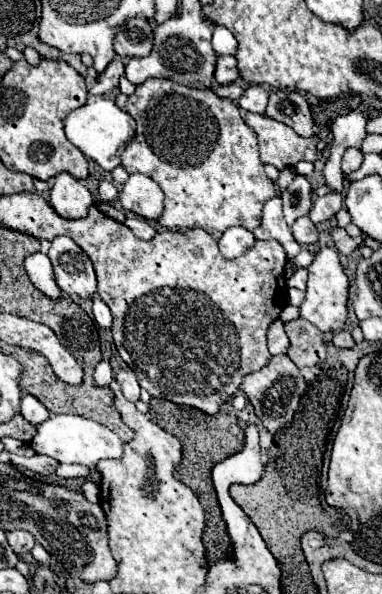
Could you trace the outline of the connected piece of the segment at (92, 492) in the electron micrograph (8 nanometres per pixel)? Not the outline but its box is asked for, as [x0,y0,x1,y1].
[82,480,99,503]

